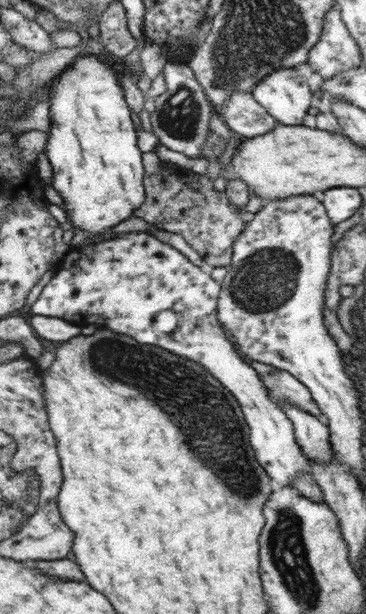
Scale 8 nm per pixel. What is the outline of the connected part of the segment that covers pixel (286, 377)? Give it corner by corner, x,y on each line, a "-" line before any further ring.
277,369
272,374
260,374
260,378
269,390
271,399
280,405
282,410
286,403
294,403
312,416
317,417
322,413
309,388
289,372

